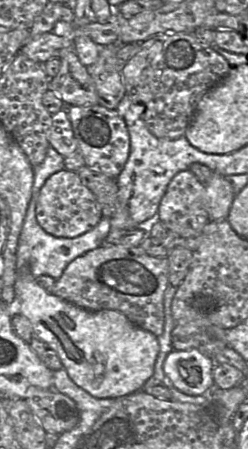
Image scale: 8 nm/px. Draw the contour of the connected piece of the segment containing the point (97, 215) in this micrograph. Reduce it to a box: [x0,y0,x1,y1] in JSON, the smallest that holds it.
[36,169,102,238]

